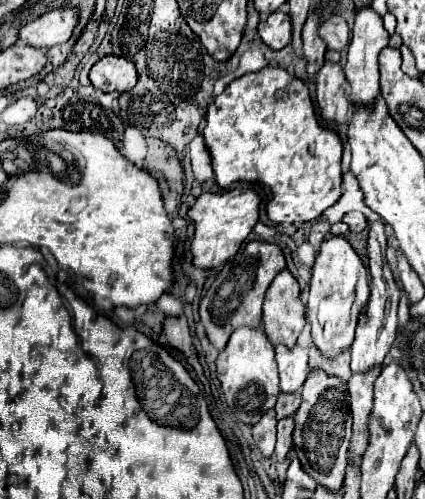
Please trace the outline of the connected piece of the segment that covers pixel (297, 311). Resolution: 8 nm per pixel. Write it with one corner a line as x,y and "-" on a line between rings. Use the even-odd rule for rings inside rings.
284,269
276,275
264,299
264,331
272,345
294,347
304,329
304,305
296,277

